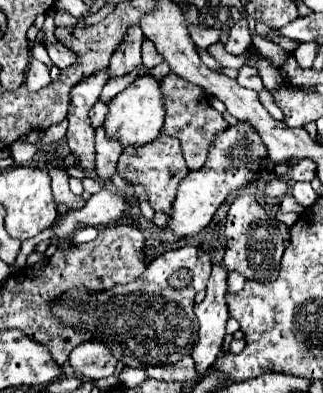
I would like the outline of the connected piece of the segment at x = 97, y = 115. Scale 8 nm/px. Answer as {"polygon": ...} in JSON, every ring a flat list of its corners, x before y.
{"polygon":[[98,101,98,103,90,109,90,121,92,121,92,125,94,125,94,127,100,127,100,125,104,123,104,119,106,119,106,113,108,113,106,103]]}

